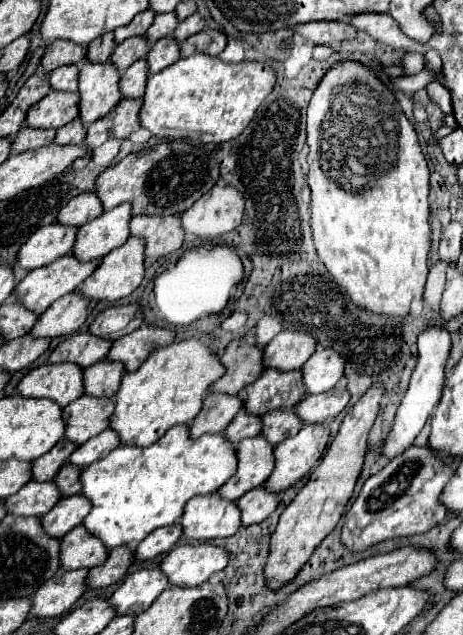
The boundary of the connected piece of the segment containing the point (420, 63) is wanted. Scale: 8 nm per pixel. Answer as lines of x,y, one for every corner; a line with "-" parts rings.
405,53
403,69
407,71
407,75
419,73
419,71
423,71
423,67
425,67
425,55
423,53

